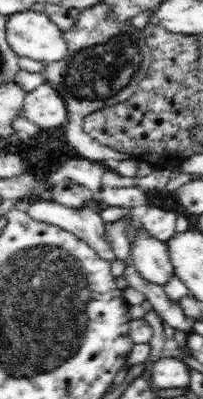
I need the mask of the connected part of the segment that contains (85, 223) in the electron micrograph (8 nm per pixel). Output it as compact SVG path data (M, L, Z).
M37 200L17 202L22 210L36 222L50 226L59 226L89 245L100 258L109 262L116 260L116 255L105 237L105 224L93 206L68 208L55 200Z

